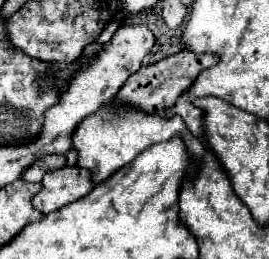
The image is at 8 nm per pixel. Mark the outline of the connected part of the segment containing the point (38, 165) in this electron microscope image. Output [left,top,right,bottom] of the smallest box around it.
[22,154,66,182]

